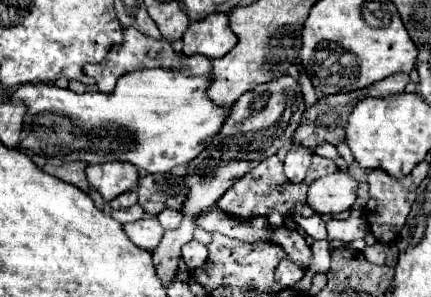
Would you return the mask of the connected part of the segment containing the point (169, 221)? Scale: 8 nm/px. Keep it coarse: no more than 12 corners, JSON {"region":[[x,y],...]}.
{"region":[[164,210],[158,220],[164,230],[180,226],[180,212]]}

